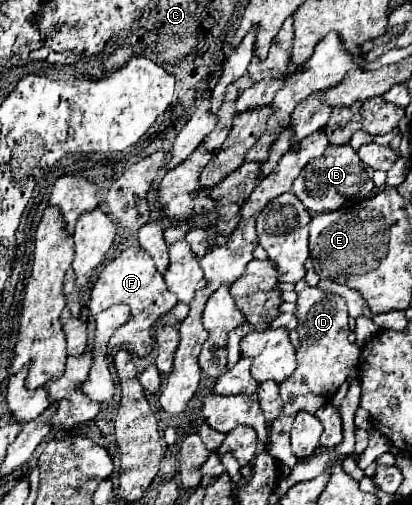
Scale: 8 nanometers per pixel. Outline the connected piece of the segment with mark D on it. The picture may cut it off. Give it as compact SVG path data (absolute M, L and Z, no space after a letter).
M299 280L295 284L295 292L297 292L295 316L299 320L297 334L299 334L299 342L301 342L301 348L297 348L299 364L297 364L295 372L279 386L281 400L283 400L283 412L279 414L279 418L275 418L271 422L269 444L267 444L267 454L271 454L275 460L287 464L289 468L293 468L297 464L297 458L293 456L291 446L289 446L289 430L291 430L291 424L293 424L297 412L307 410L309 414L315 414L319 408L327 406L331 402L331 398L335 396L337 388L347 380L351 366L359 364L359 356L361 356L359 346L349 344L349 340L347 340L347 334L349 334L347 304L341 296L325 294L319 288L309 286L305 280Z

